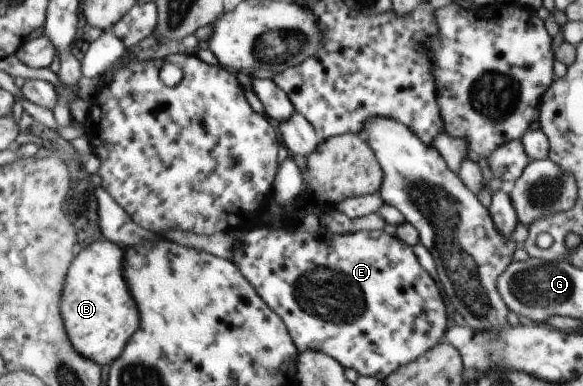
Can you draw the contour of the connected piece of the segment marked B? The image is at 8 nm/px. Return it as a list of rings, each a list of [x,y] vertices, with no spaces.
[[[106,238],[83,247],[82,253],[78,253],[78,259],[74,259],[74,267],[69,267],[69,277],[66,279],[66,323],[70,323],[70,339],[74,339],[74,351],[94,363],[100,363],[102,367],[121,357],[128,339],[140,327],[138,309],[134,307],[134,301],[128,293],[130,289],[124,281],[123,247]]]

